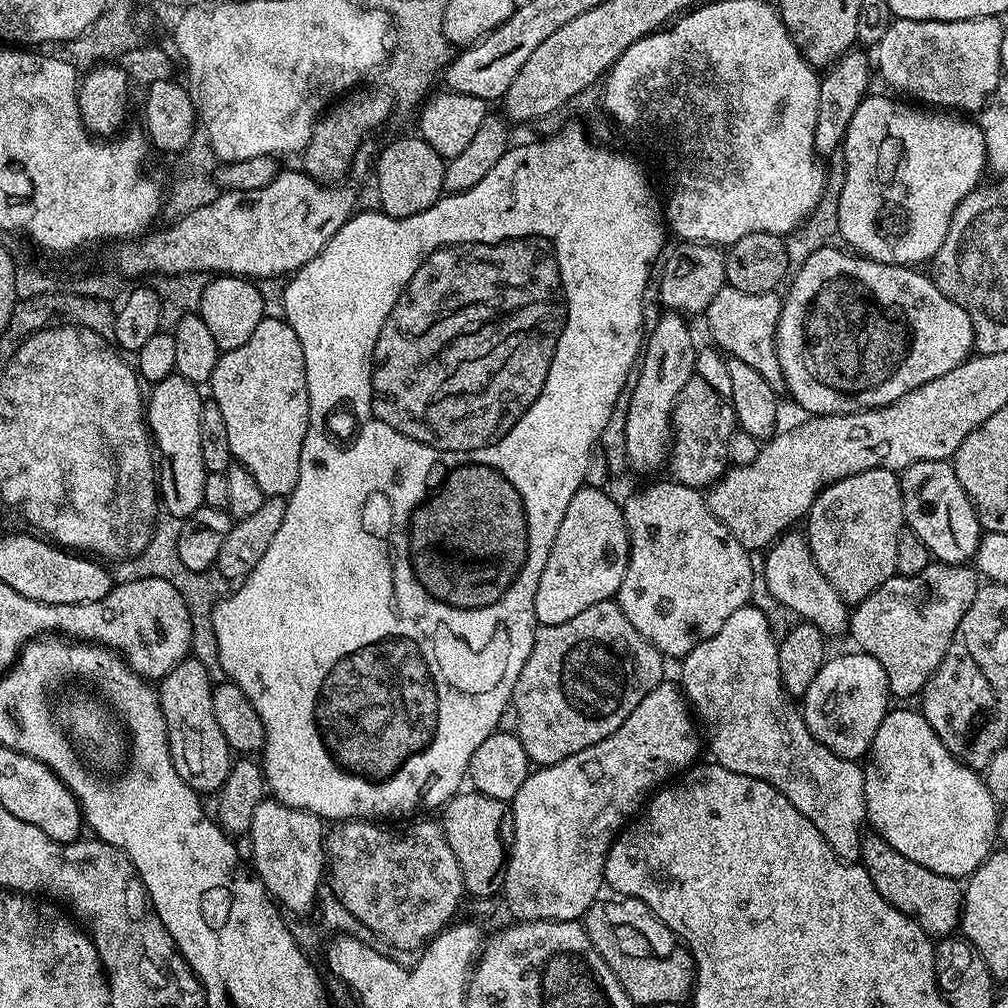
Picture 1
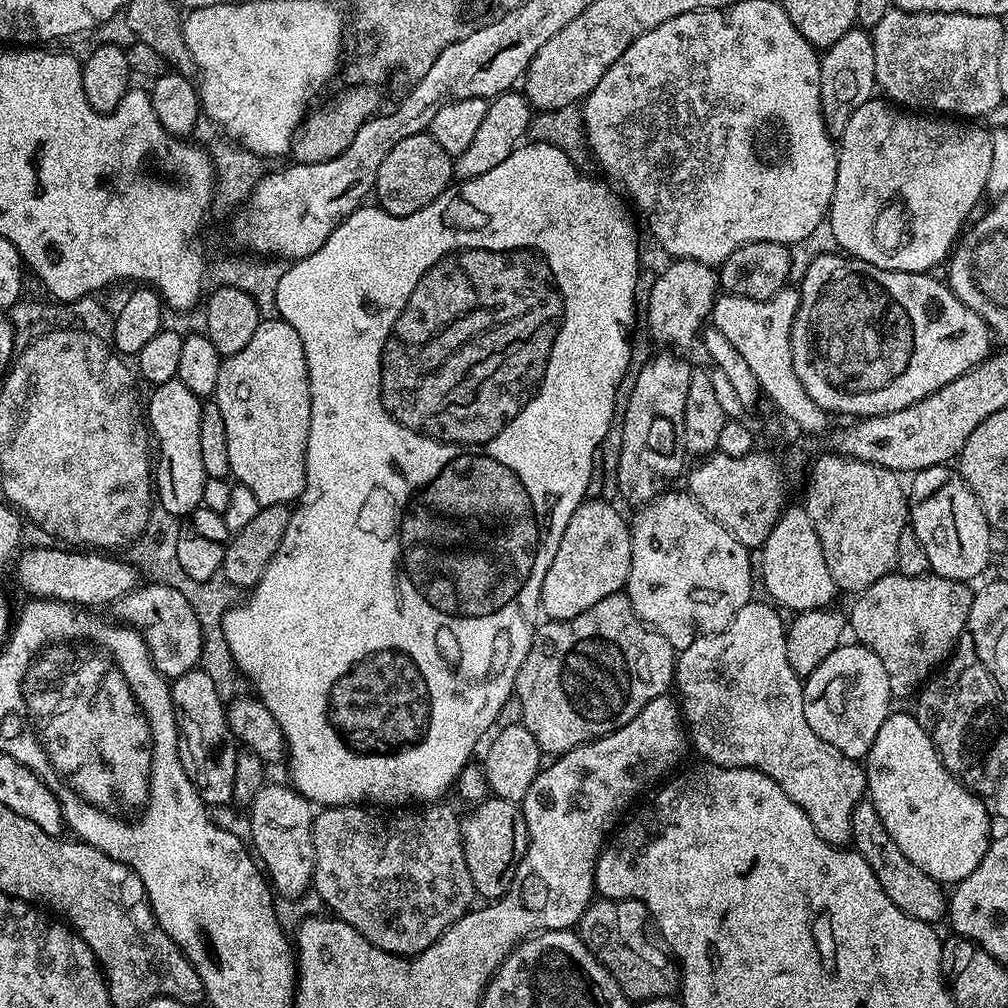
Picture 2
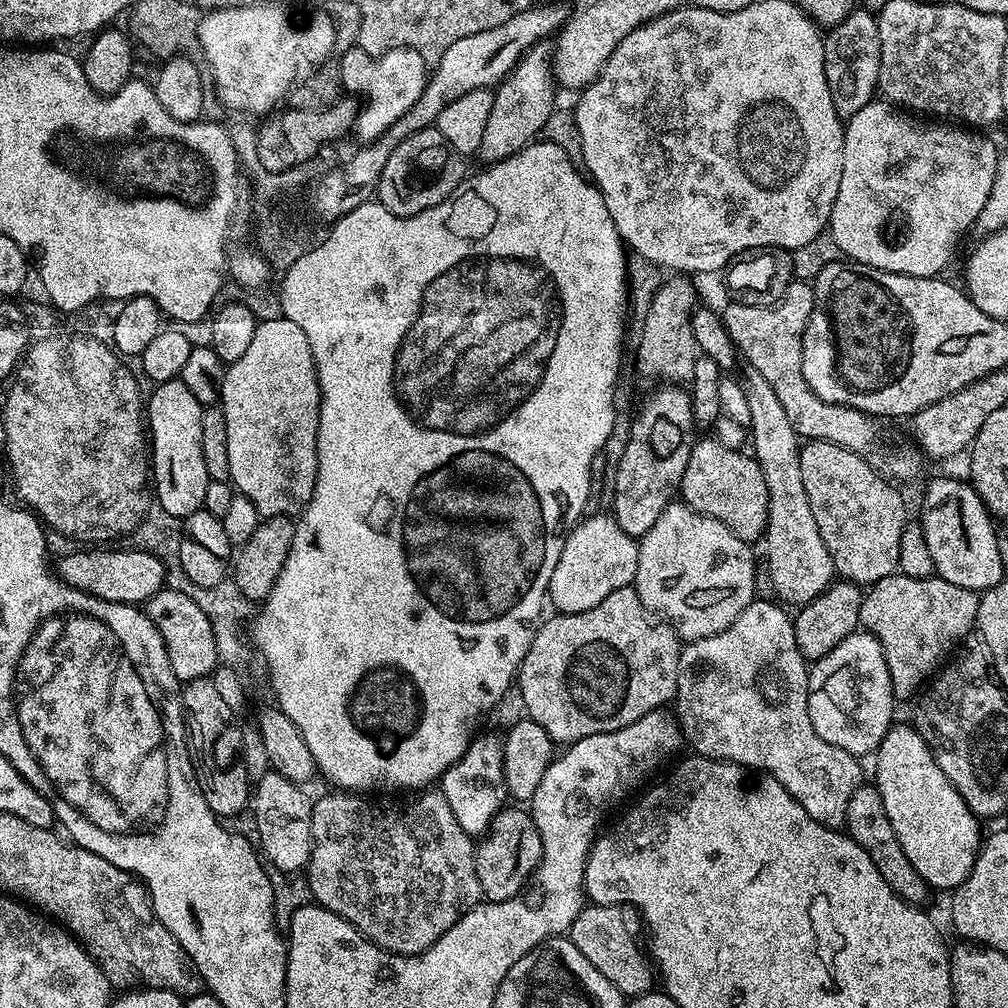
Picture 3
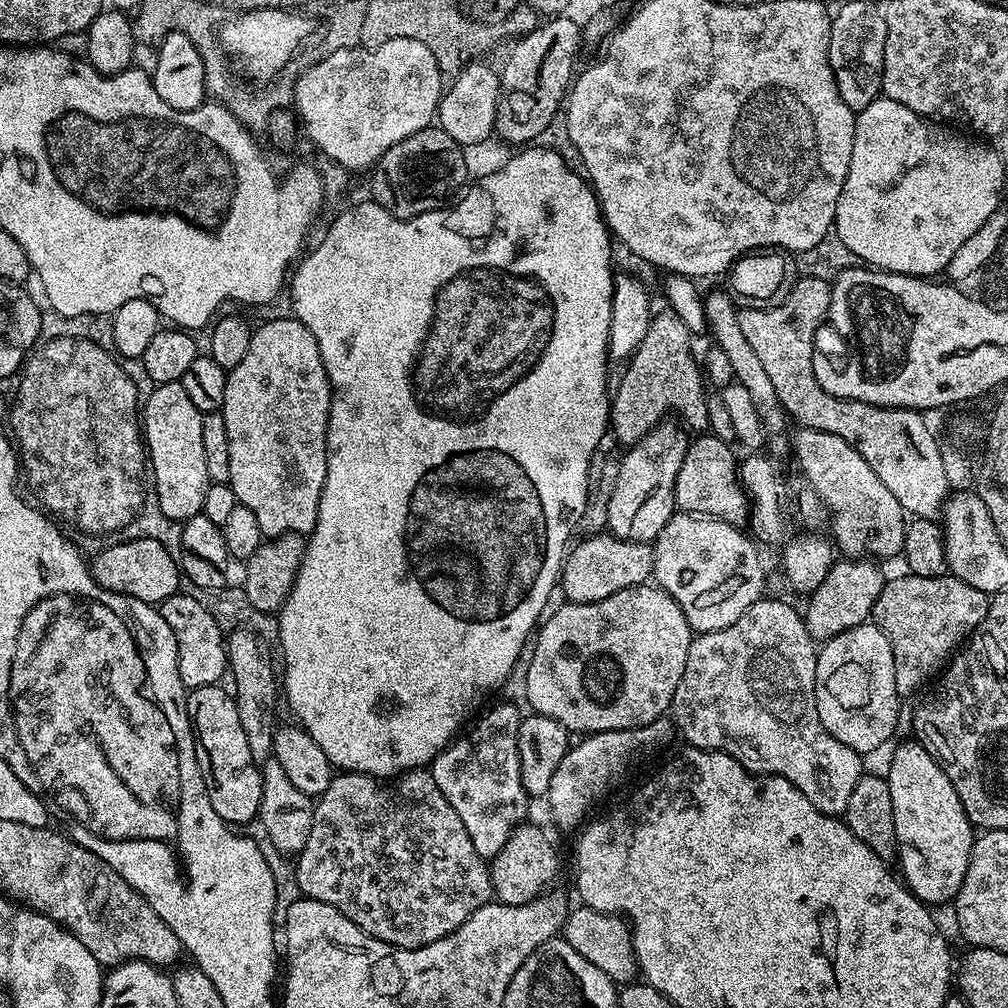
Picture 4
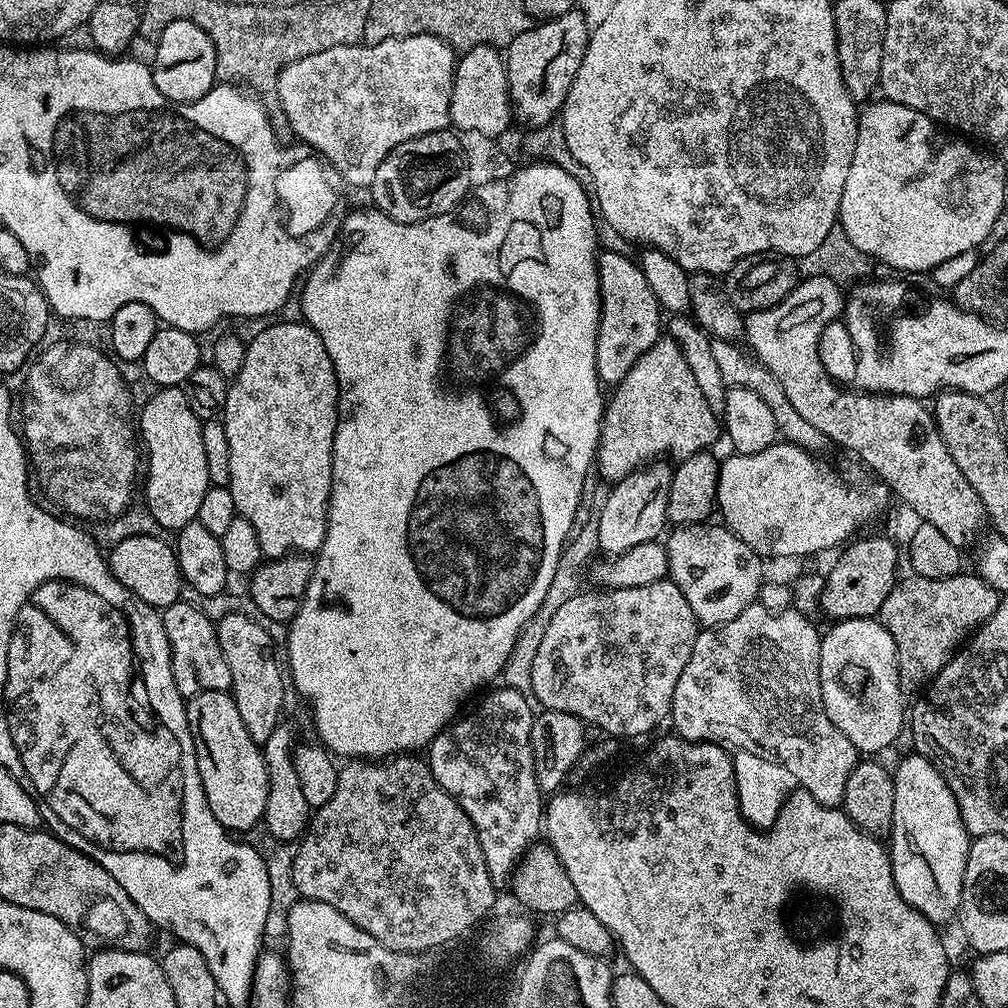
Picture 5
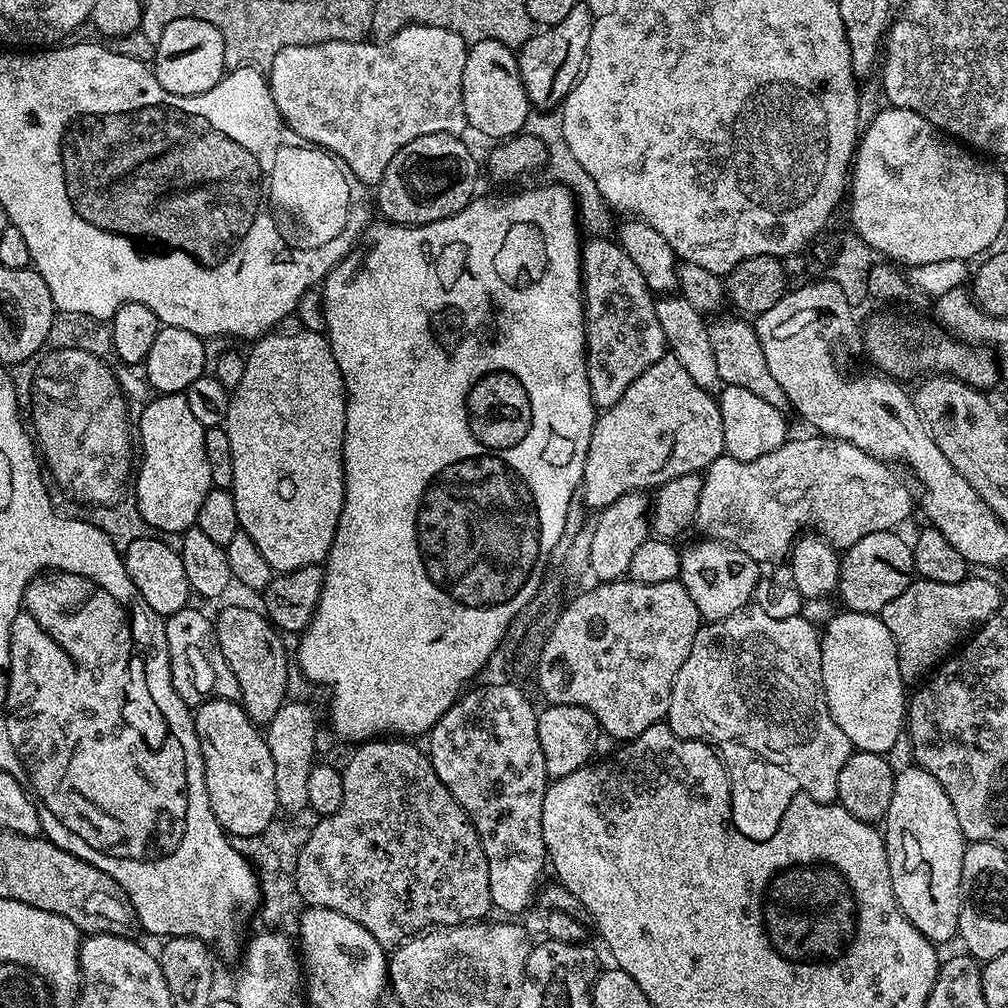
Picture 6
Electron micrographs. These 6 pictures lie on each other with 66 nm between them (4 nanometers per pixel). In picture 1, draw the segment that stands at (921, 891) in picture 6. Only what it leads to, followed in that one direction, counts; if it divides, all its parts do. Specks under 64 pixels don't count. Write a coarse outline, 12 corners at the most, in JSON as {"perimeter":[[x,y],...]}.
{"perimeter":[[923,712],[882,718],[867,823],[910,862],[967,878],[998,802]]}

